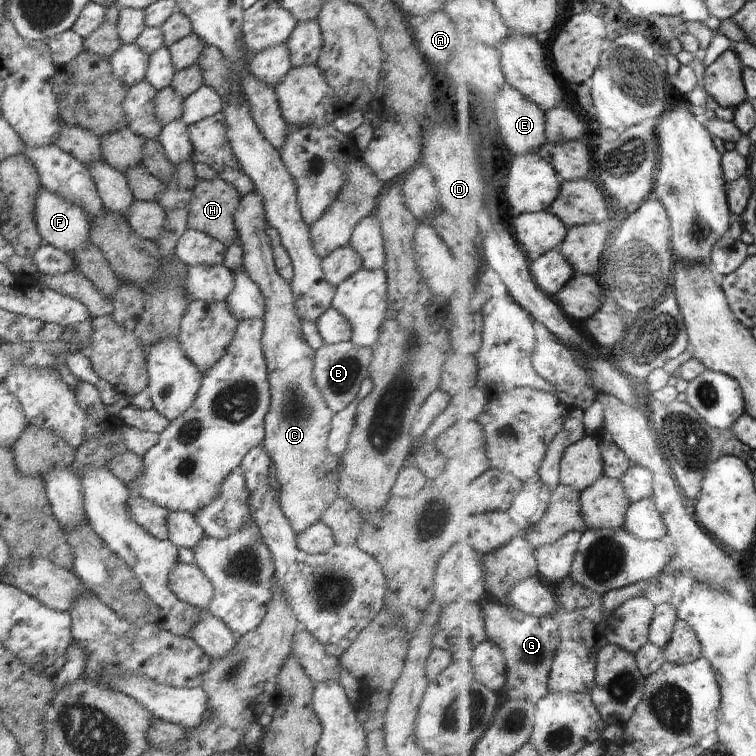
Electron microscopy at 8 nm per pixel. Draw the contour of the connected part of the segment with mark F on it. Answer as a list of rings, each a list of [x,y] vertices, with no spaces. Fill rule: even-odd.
[[[41,187],[34,205],[33,220],[37,234],[47,245],[73,256],[89,240],[90,220],[82,209],[70,201]]]

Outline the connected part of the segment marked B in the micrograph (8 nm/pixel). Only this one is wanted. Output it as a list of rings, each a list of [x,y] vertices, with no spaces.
[[[351,341],[325,345],[315,352],[312,377],[327,408],[330,408],[332,413],[345,410],[355,399],[362,381],[369,377],[372,360],[371,349],[355,346]]]

